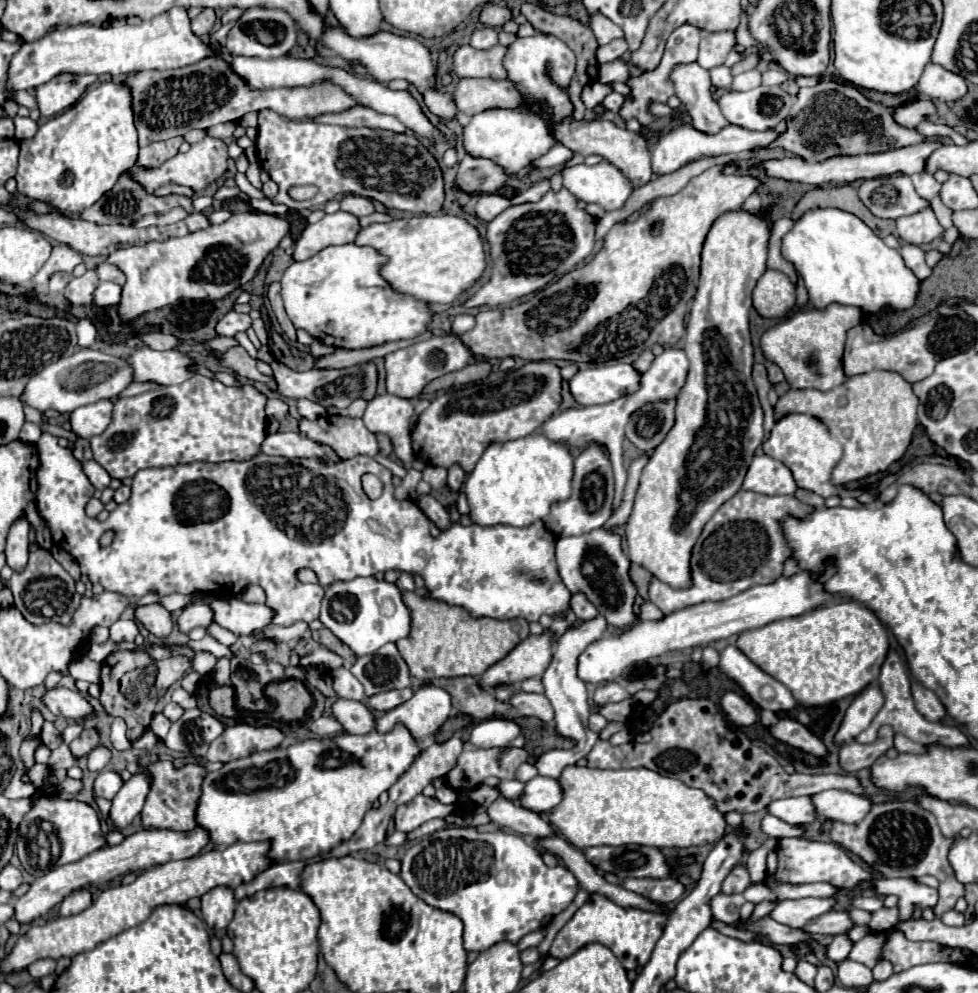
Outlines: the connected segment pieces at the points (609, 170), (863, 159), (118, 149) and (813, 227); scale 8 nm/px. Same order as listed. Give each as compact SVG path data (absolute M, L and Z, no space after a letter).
M606 160L596 166L578 164L562 174L564 186L578 200L600 204L604 210L620 210L634 192L634 184Z
M922 142L898 150L888 150L882 154L860 154L860 156L838 156L838 158L826 158L826 162L806 162L804 158L790 156L782 160L762 160L754 164L756 168L764 170L766 176L770 178L782 178L782 180L792 180L792 182L804 182L812 186L824 186L824 184L850 184L854 180L868 180L868 178L880 178L880 176L892 176L892 174L916 174L924 170L926 158L938 148L940 142Z
M106 80L96 88L88 90L70 110L50 118L42 124L34 138L20 142L20 160L18 160L18 192L30 200L40 200L64 214L80 214L84 208L92 206L114 188L118 178L136 164L138 160L138 130L134 126L132 94L130 86L124 80Z
M818 208L806 212L800 220L794 222L794 228L782 240L782 256L790 260L798 274L804 278L810 300L816 308L826 308L828 304L844 304L858 306L862 312L882 312L886 308L902 312L914 306L920 290L920 280L912 274L910 268L904 266L902 256L888 248L882 238L878 238L858 216L850 212L842 212L838 208Z

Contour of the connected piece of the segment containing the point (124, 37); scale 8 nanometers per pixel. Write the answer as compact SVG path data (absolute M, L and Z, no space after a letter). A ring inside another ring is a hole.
M170 8L168 12L154 16L152 20L146 20L138 26L130 26L122 20L114 22L110 28L82 24L70 28L56 28L36 42L23 42L10 62L6 84L28 90L52 80L56 74L62 72L96 76L110 74L112 78L120 78L140 70L182 68L210 54L212 50L192 34L186 10Z

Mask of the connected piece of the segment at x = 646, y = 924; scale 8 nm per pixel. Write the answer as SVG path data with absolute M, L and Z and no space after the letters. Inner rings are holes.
M590 894L590 900L582 908L578 908L578 912L572 916L572 920L568 920L568 924L556 934L548 954L558 960L564 960L564 958L572 956L576 950L580 950L582 946L586 946L590 942L600 942L616 954L616 958L622 962L622 966L626 970L634 970L638 966L646 966L646 962L650 960L650 954L662 936L666 920L668 920L668 916L664 912L642 910L642 908L624 908L624 906L614 904L606 896Z

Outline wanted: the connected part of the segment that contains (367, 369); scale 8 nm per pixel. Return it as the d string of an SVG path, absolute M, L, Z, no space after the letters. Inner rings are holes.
M280 362L270 364L274 370L274 380L276 380L276 392L286 398L308 398L314 400L322 406L336 406L336 408L346 408L350 406L356 398L370 400L376 394L376 366L374 364L356 364L350 368L342 370L306 370L306 372L294 372L288 366L282 366Z

